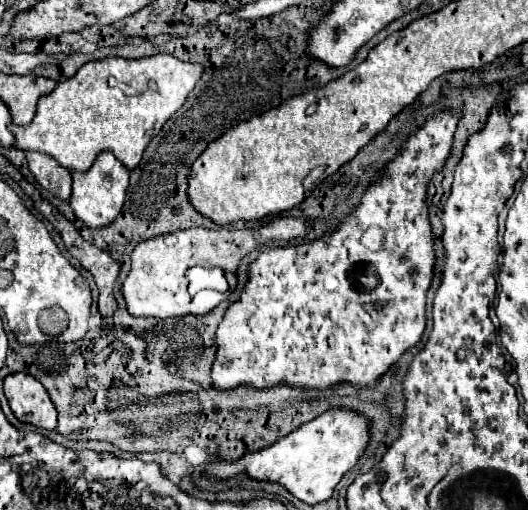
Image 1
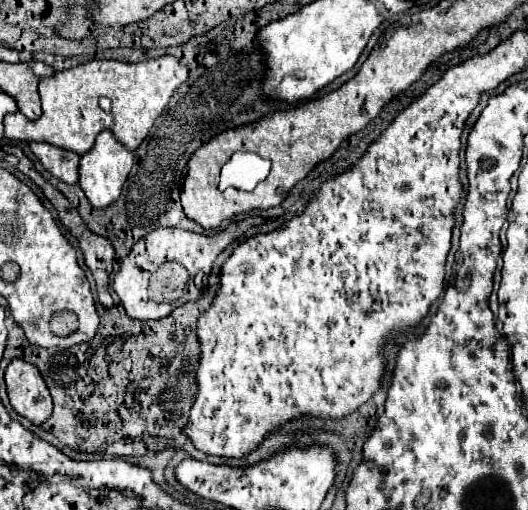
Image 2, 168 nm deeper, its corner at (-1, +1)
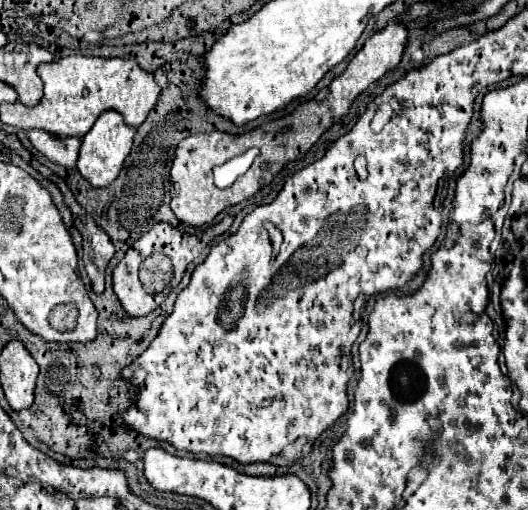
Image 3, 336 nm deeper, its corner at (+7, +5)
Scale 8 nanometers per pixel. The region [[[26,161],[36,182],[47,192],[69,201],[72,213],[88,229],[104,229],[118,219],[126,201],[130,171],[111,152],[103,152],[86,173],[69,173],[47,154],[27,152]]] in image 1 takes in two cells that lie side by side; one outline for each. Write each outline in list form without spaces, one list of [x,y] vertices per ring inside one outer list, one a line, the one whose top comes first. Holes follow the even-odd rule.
[[[27,152],[26,161],[36,182],[47,192],[61,200],[69,201],[72,194],[72,173],[64,169],[47,154]]]
[[[103,152],[86,173],[72,173],[72,213],[88,229],[104,229],[118,219],[126,201],[130,171],[111,152]]]

